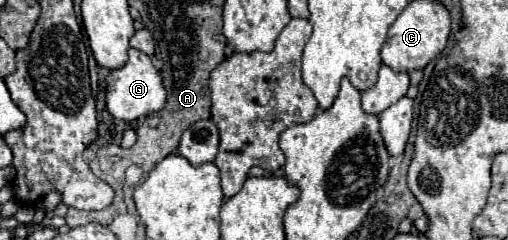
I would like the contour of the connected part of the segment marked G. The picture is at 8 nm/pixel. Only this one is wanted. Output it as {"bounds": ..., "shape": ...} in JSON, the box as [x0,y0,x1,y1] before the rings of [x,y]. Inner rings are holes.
{"bounds":[105,48,165,122],"shape":[[[129,48],[127,64],[109,74],[109,82],[111,84],[107,84],[107,98],[105,98],[107,110],[117,120],[133,122],[139,116],[159,112],[165,104],[165,88],[163,88],[163,82],[161,82],[161,74],[157,72],[157,68],[153,66],[149,56],[135,50],[135,48]]]}

